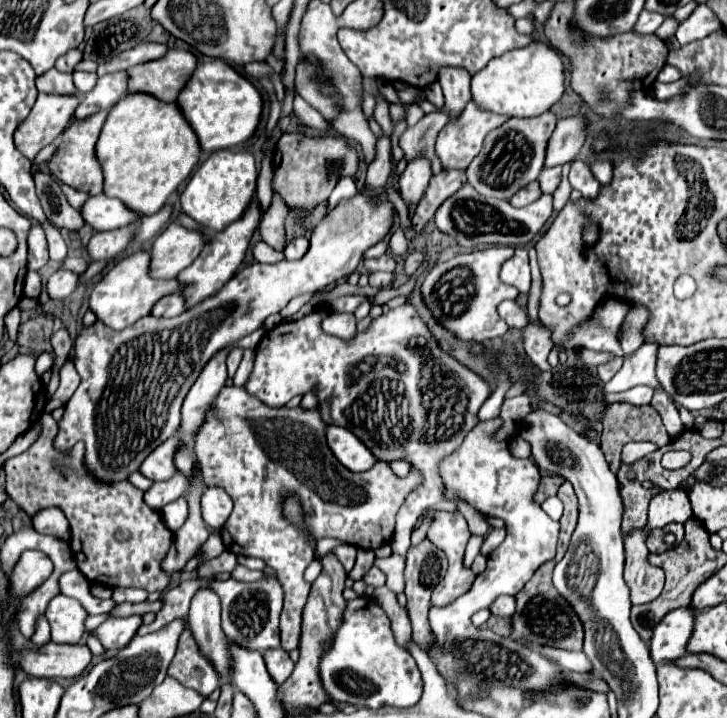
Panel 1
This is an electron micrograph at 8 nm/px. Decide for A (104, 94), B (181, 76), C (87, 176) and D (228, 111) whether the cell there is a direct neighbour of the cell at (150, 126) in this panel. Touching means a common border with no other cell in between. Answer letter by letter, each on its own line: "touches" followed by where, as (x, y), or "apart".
A: touches (117, 101)
B: touches (153, 96)
C: touches (96, 153)
D: touches (190, 125)

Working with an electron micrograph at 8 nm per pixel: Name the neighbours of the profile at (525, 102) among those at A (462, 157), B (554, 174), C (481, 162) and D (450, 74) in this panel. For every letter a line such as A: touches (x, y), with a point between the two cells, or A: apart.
A: touches (488, 111)
B: apart
C: touches (529, 116)
D: touches (469, 89)

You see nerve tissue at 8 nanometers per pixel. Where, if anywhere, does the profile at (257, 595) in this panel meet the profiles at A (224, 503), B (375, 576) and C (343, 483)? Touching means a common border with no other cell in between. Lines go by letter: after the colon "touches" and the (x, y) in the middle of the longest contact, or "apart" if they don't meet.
A: apart
B: apart
C: touches (281, 609)

